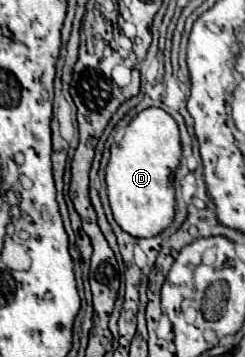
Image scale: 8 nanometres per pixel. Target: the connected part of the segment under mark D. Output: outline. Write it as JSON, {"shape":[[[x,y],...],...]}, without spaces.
{"shape":[[[163,108],[141,110],[125,128],[119,144],[111,146],[107,164],[107,194],[115,222],[133,238],[151,238],[173,222],[173,174],[181,158],[179,128]]]}

